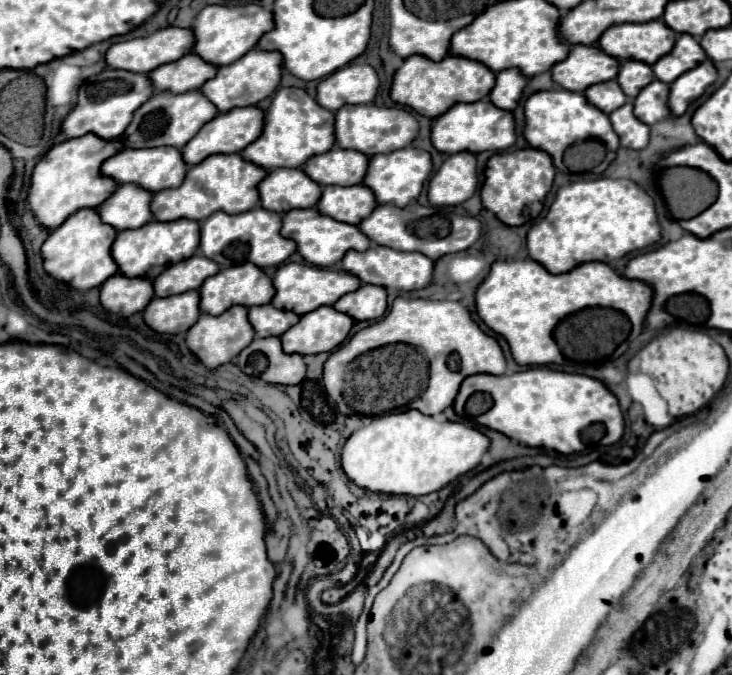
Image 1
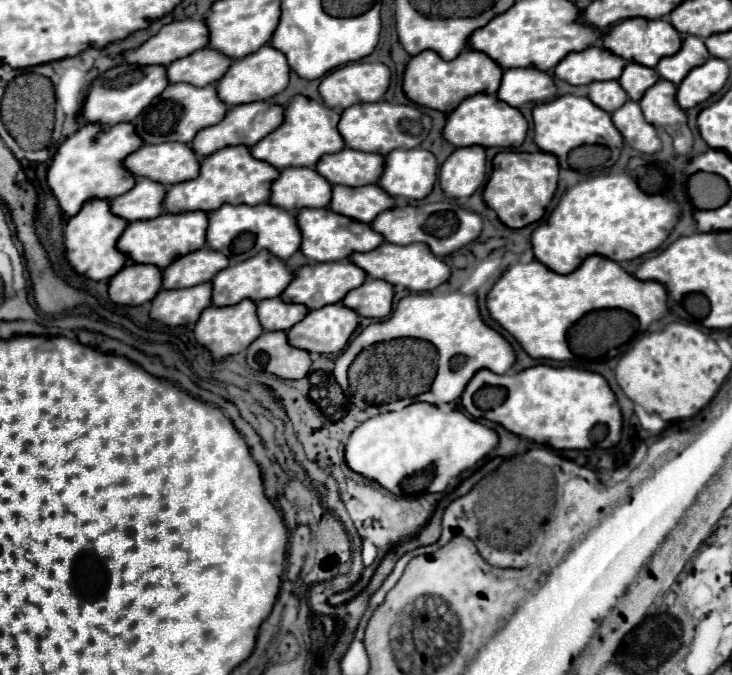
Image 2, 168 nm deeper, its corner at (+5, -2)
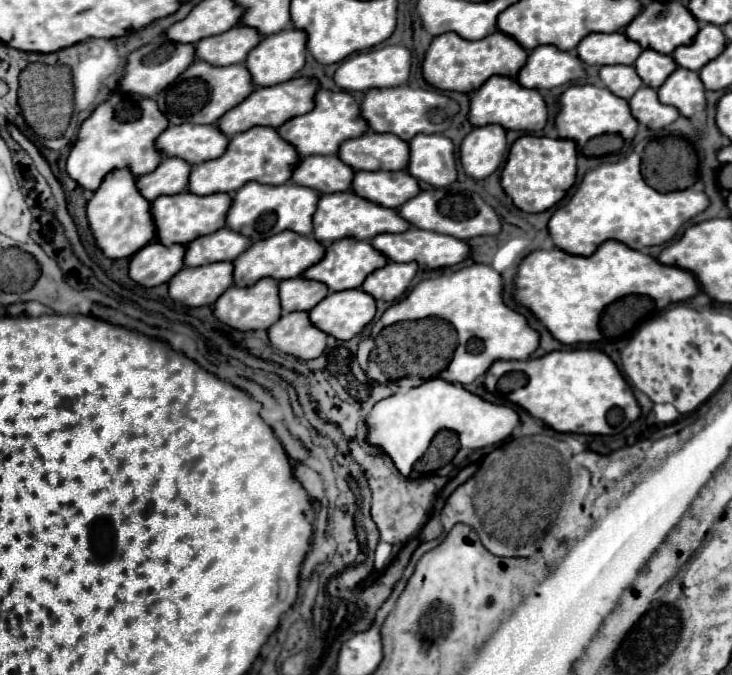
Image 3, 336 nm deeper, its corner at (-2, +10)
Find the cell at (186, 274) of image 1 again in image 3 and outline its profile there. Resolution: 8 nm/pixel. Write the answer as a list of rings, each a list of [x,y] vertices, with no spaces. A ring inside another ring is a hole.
[[[220,228],[208,236],[200,236],[188,244],[184,264],[186,266],[204,266],[208,262],[224,262],[236,260],[240,252],[244,252],[252,240],[240,236],[240,232],[232,232],[232,228]]]

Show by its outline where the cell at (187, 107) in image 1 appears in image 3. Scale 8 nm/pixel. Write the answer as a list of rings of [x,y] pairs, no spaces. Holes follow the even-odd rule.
[[[196,60],[184,74],[180,74],[174,84],[170,84],[164,92],[158,94],[158,106],[168,116],[170,124],[214,124],[224,116],[224,112],[232,110],[240,100],[250,96],[254,90],[252,76],[248,76],[248,68],[244,64],[232,66],[214,66],[204,60]]]

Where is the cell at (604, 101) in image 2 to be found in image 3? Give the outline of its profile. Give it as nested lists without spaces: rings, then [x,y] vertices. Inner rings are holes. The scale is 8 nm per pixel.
[[[616,64],[616,66],[604,66],[600,68],[600,80],[606,84],[606,88],[620,96],[620,98],[632,98],[634,92],[642,86],[642,80],[636,72],[634,66],[624,66],[624,64]]]

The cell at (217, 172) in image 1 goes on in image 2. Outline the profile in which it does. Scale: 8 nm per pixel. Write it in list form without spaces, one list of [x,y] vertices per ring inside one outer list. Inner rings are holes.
[[[229,146],[201,160],[201,172],[197,178],[173,184],[163,200],[163,208],[169,214],[185,212],[211,212],[221,204],[263,204],[269,200],[271,182],[279,176],[279,170],[261,160],[253,160],[249,148]]]

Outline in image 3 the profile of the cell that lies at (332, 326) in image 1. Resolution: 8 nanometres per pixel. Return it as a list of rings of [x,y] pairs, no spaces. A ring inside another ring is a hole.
[[[360,288],[330,292],[310,310],[310,322],[336,340],[352,340],[354,336],[360,336],[374,316],[376,300]]]

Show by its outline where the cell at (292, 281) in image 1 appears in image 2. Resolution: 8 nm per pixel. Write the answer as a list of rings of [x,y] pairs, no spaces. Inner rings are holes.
[[[341,260],[341,262],[327,262],[327,264],[307,264],[307,266],[299,266],[297,270],[293,270],[293,280],[289,282],[289,286],[283,290],[283,294],[279,296],[283,302],[293,302],[293,304],[303,304],[309,310],[315,308],[323,308],[327,304],[335,304],[341,302],[343,296],[361,286],[365,280],[365,272],[355,266],[351,260]]]

